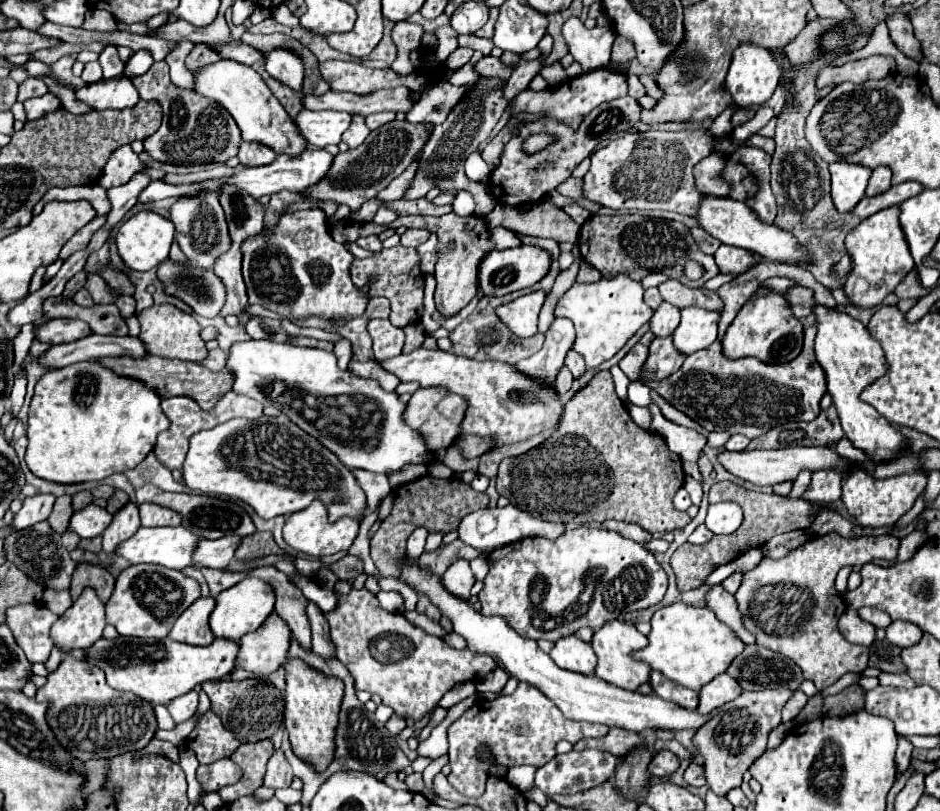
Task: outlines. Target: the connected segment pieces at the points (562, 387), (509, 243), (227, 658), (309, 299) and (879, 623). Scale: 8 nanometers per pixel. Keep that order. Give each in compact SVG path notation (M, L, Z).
M565 365L565 367L561 367L561 371L559 371L559 375L557 375L557 381L555 381L555 391L561 395L561 393L569 391L571 383L573 383L573 375L571 375L571 371L569 371L569 369L567 369L567 365Z
M495 227L489 231L491 235L491 243L493 249L509 249L509 247L521 247L521 239L517 235L513 235L513 231L505 229L505 227Z
M117 637L99 639L93 647L85 649L85 661L101 667L109 687L129 691L153 705L167 705L179 695L185 695L195 685L229 675L235 667L237 643L215 639L211 645L195 647L171 639L145 639L145 637Z
M317 207L281 217L271 233L251 237L243 243L243 279L249 303L259 303L287 319L319 317L343 327L365 313L367 287L355 287L349 275L353 255L329 235L325 213Z
M861 607L859 609L859 617L865 619L865 621L869 621L869 623L873 623L875 627L883 627L883 629L891 623L891 617L885 611L873 609L873 607Z

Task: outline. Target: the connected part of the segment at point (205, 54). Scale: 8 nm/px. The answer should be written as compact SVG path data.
M197 43L193 47L193 51L187 55L187 69L197 71L197 69L201 69L205 65L211 65L211 63L219 61L219 59L221 59L221 55L213 47L209 47L205 43L201 43L201 45Z

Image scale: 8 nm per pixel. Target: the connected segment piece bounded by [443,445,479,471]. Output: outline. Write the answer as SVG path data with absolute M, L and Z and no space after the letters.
M451 445L451 447L447 449L447 453L445 453L445 459L443 459L443 463L445 463L449 469L453 469L453 471L467 471L467 469L473 469L473 471L477 471L479 459L465 461L465 459L461 459L461 453L455 449L455 445Z

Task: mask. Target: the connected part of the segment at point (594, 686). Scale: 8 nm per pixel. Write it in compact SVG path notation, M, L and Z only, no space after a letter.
M403 557L399 561L399 571L401 579L409 587L413 587L419 595L427 595L429 601L441 611L441 615L451 621L453 633L461 635L467 641L469 651L499 659L515 679L527 681L529 685L543 691L543 695L547 695L571 721L603 723L609 727L621 727L627 731L641 733L645 729L699 729L709 719L709 715L699 715L697 711L681 709L679 705L665 701L657 695L641 695L637 691L627 691L603 683L603 679L597 679L595 675L577 675L573 671L565 671L557 667L553 659L547 653L543 653L533 639L523 639L521 635L517 635L517 631L509 627L507 619L501 619L499 615L487 617L481 611L477 611L469 601L445 591L441 577L433 575L429 567L419 567L419 563L407 563L407 559Z

